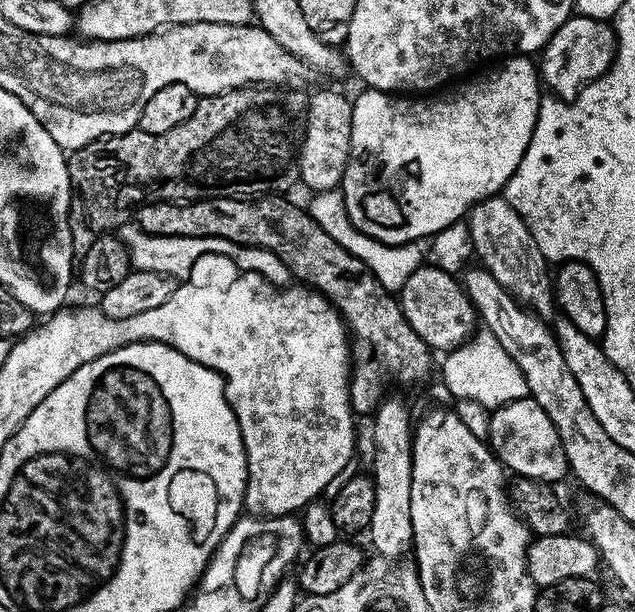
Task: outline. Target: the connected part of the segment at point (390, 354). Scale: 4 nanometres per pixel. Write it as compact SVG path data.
M269 194L263 198L213 196L211 200L195 202L145 202L135 209L134 222L146 234L217 236L236 245L245 244L254 250L265 248L278 254L291 275L301 285L325 296L348 325L352 350L348 397L357 417L371 417L380 407L389 391L388 376L393 376L400 384L416 384L427 378L434 352L403 316L399 299L384 288L358 257L330 238L308 210L291 204L283 195Z

